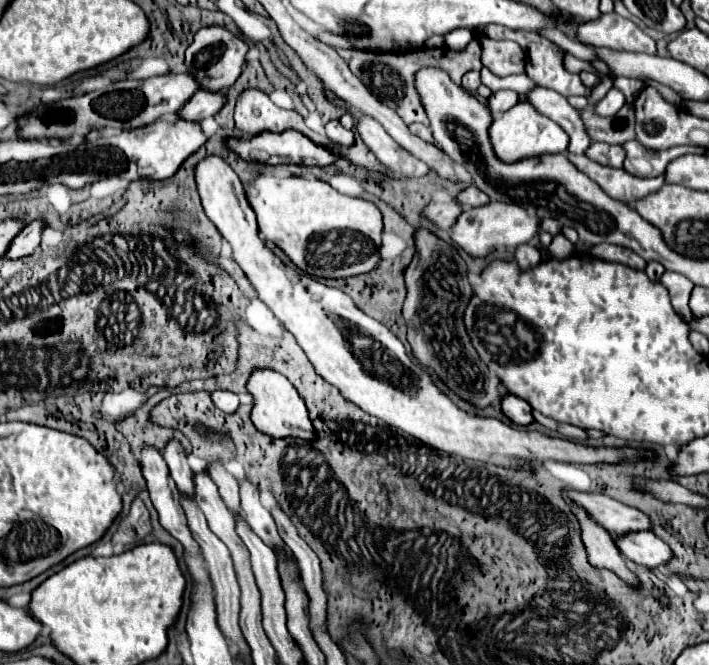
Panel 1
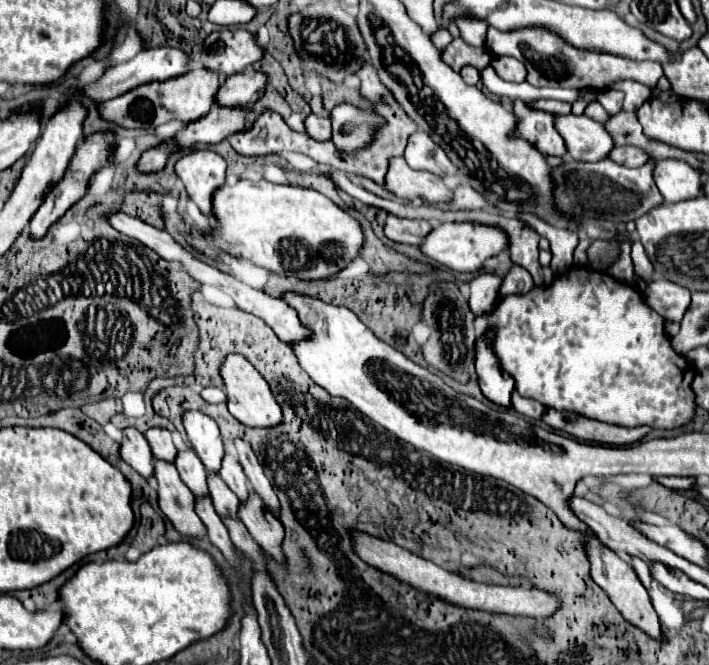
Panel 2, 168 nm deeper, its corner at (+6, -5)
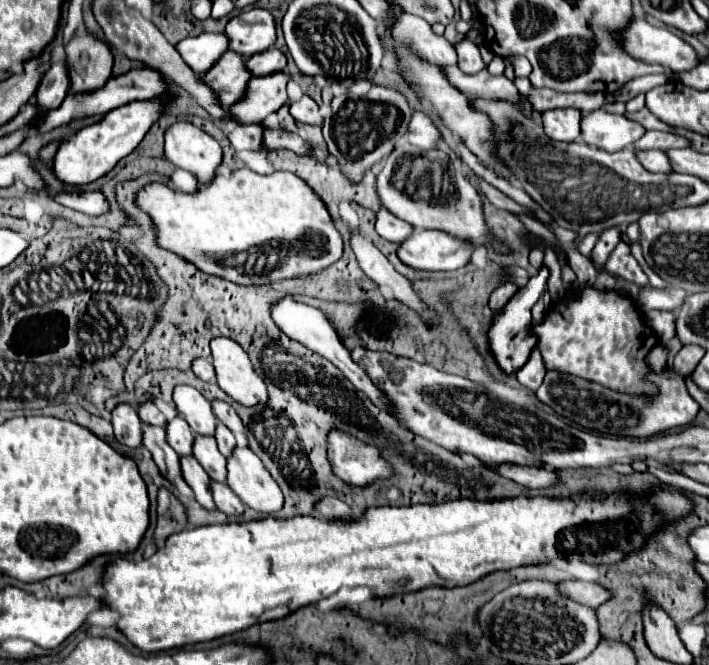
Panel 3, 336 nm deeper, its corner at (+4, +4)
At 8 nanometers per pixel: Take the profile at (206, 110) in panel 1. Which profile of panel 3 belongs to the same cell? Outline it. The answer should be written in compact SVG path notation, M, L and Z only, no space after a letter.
M265 50L261 54L247 58L247 70L251 76L269 76L269 74L281 72L285 64L287 60L279 50Z

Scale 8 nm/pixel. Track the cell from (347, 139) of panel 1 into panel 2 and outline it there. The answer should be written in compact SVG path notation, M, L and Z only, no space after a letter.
M311 113L305 119L305 131L317 141L327 141L331 139L331 121L329 117L317 117Z

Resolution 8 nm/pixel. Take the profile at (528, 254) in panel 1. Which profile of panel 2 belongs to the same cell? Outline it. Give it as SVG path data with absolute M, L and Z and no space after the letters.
M513 265L513 269L505 275L503 279L503 285L499 289L499 297L507 297L507 295L523 295L527 293L527 289L531 289L535 283L531 279L531 275L519 267L519 265Z

